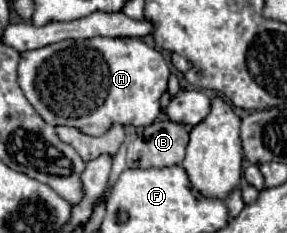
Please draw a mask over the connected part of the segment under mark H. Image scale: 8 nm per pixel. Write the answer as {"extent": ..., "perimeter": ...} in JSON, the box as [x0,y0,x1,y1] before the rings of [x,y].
{"extent":[18,38,170,134],"perimeter":[[[88,38],[88,40],[64,40],[40,50],[20,54],[18,84],[34,110],[50,126],[76,126],[86,134],[102,134],[110,124],[148,126],[160,114],[160,96],[168,88],[170,68],[164,56],[144,44],[138,38]]]}

